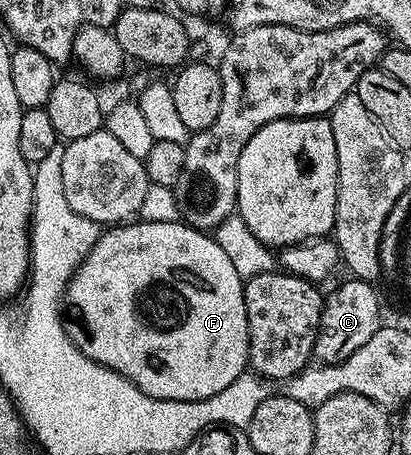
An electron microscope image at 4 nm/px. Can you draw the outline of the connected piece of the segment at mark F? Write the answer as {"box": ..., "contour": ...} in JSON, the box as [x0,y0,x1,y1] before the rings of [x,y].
{"box":[62,221,250,401],"contour":[[[128,221],[123,225],[112,225],[101,234],[100,240],[90,249],[90,253],[76,267],[68,287],[64,290],[62,300],[62,318],[64,331],[70,341],[86,357],[93,359],[98,365],[117,371],[126,377],[142,393],[155,399],[169,399],[170,401],[202,401],[214,399],[226,385],[232,384],[239,375],[245,374],[248,367],[248,350],[250,349],[250,333],[248,332],[248,318],[246,317],[246,301],[244,300],[244,280],[238,269],[234,269],[234,261],[226,257],[222,245],[211,234],[190,227],[183,221],[169,221],[167,223],[145,223],[143,221]]]}

